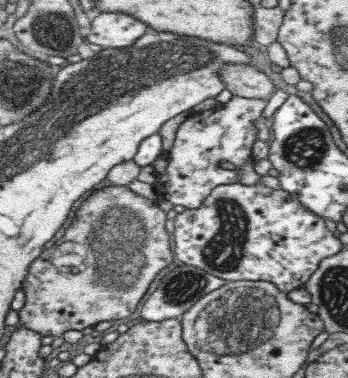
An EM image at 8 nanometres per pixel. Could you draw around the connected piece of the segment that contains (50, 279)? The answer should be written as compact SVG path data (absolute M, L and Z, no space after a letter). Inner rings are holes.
M111 185L94 191L82 202L70 227L62 232L61 237L57 237L55 248L49 248L30 264L21 286L25 290L25 304L18 311L18 324L42 336L61 337L67 331L82 331L105 320L113 322L131 316L141 302L141 297L149 290L153 278L173 262L174 254L169 241L171 238L165 222L167 213L159 207L156 200L137 195L128 186ZM85 236L87 244L83 244L79 250L71 248L73 244L69 242L83 242ZM69 262L75 270L57 272L56 268L67 268Z

